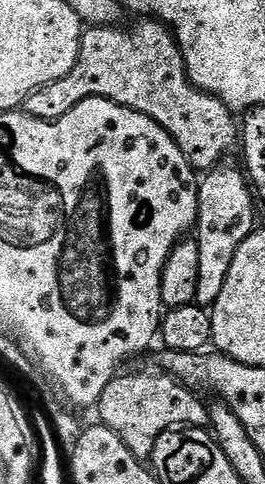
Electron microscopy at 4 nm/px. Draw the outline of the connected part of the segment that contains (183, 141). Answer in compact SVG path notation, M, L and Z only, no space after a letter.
M140 21L133 29L132 35L123 31L123 26L115 27L89 27L85 30L84 37L80 41L80 56L74 65L74 69L64 79L46 84L25 101L23 112L32 115L42 121L54 121L58 117L66 117L74 105L78 105L87 99L102 97L114 101L123 107L132 107L138 113L153 119L168 136L182 149L182 153L188 158L188 163L197 172L207 173L221 162L220 159L232 146L238 143L238 123L234 120L233 112L220 99L212 95L205 95L199 91L188 79L188 73L184 69L184 58L180 47L176 43L176 37L162 23L155 21Z

